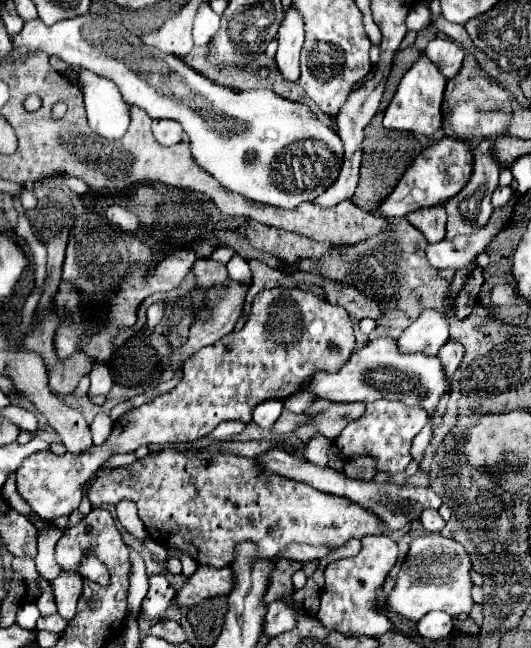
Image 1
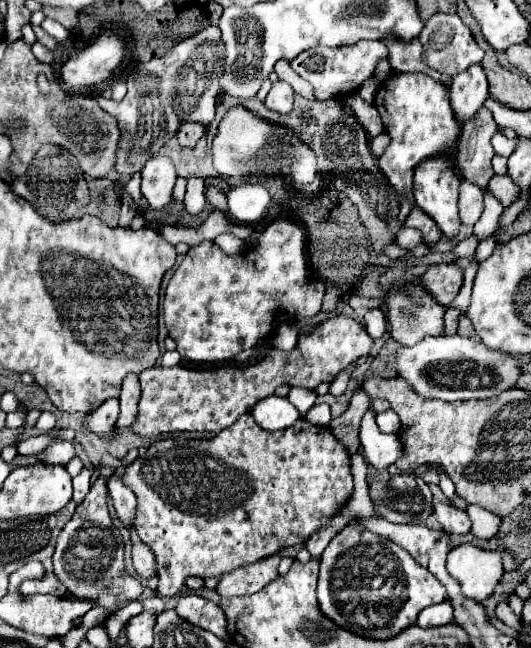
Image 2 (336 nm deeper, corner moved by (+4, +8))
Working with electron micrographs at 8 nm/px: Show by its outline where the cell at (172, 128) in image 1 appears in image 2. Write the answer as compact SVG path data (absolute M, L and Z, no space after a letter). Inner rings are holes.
M184 122L184 124L180 126L176 138L178 138L178 142L180 142L182 146L194 148L194 146L196 146L196 140L198 140L202 134L204 134L204 128L202 128L200 124L196 124L196 122Z

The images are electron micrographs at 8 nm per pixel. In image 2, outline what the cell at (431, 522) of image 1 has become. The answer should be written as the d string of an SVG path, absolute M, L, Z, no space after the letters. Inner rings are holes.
M436 504L434 518L440 522L444 532L450 534L466 534L470 530L470 520L464 510L458 510L452 504Z

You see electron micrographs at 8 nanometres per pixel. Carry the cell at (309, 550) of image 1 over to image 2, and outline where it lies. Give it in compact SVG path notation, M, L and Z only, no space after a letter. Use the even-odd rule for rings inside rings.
M274 554L254 564L248 564L246 568L238 568L238 572L230 572L220 578L216 592L222 598L254 594L278 578L278 564L280 564L280 554Z

